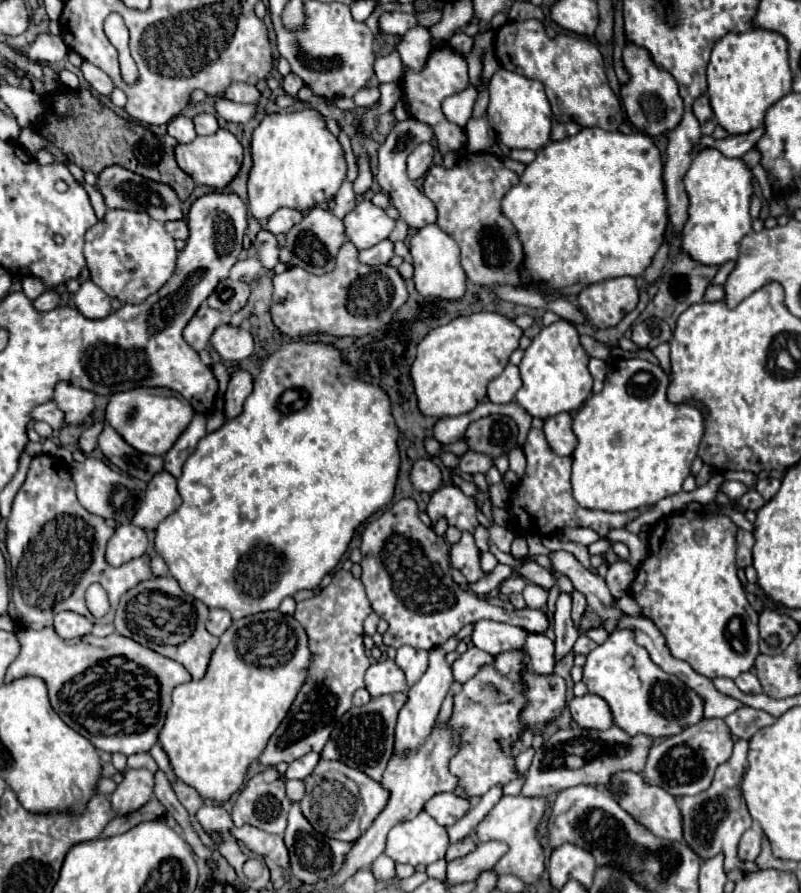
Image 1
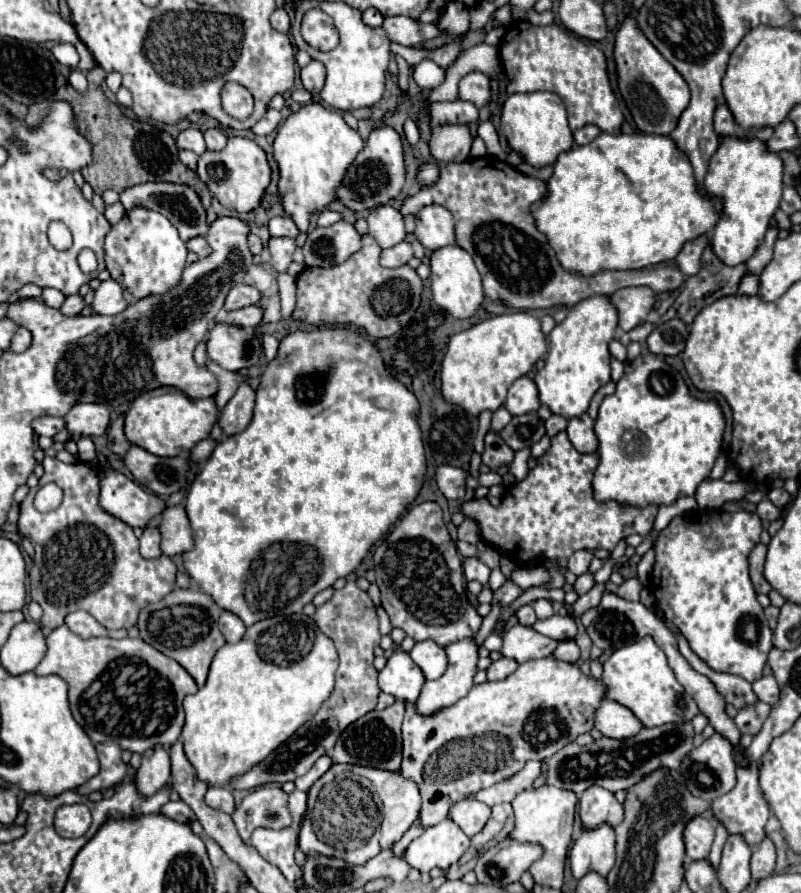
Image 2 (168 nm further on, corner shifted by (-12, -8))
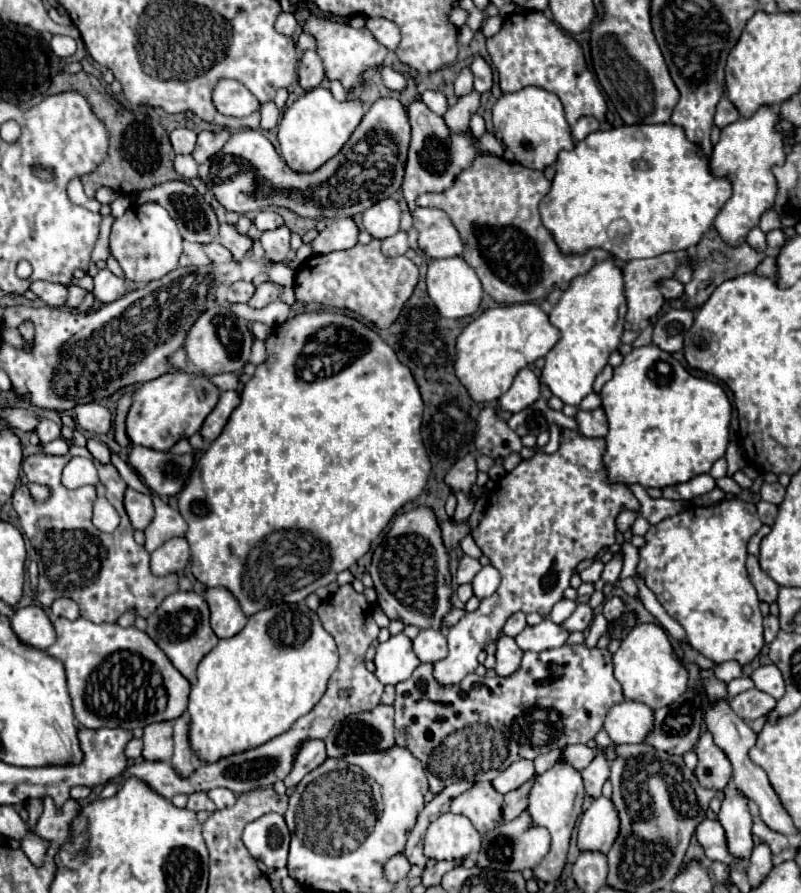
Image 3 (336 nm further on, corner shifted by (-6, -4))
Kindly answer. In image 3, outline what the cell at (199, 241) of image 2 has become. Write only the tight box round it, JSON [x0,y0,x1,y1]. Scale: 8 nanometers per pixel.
[203,240,233,264]

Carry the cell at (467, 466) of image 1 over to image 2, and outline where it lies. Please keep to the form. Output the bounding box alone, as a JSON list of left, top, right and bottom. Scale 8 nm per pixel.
[483,432,513,472]

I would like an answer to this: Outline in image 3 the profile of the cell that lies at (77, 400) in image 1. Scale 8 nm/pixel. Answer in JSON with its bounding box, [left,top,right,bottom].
[75,402,111,434]

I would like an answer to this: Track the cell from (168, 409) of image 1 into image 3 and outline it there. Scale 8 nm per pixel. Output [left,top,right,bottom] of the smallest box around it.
[127,372,219,450]

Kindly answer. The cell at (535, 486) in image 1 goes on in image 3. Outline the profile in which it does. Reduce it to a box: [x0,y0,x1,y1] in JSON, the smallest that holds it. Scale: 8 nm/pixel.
[433,430,639,684]

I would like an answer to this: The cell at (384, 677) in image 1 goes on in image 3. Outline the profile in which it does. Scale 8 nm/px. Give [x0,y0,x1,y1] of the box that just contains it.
[375,632,421,684]

